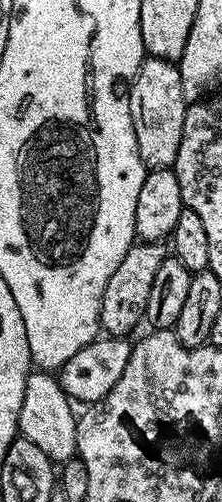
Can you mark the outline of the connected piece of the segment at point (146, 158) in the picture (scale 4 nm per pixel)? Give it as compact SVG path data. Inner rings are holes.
M148 56L131 80L131 114L133 131L137 135L137 151L148 170L174 166L181 143L188 102L181 95L181 75L176 62Z

